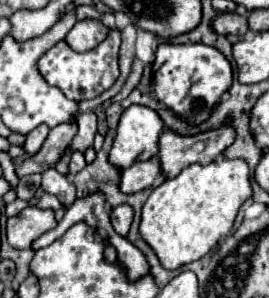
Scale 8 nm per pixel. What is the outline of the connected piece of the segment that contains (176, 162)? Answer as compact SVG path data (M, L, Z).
M230 124L212 128L194 136L184 136L172 130L164 130L160 136L160 164L166 178L178 176L190 164L214 162L236 138L236 130Z

